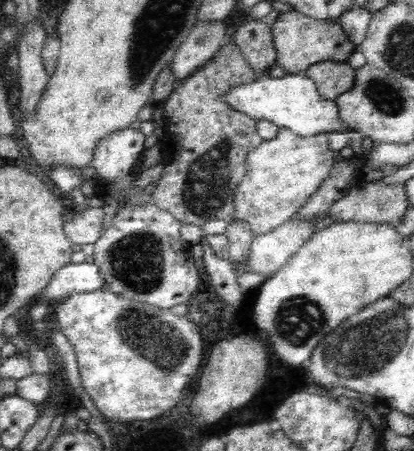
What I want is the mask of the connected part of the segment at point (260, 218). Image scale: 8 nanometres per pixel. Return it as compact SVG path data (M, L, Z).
M281 128L274 139L263 141L247 155L246 174L235 192L235 221L249 223L254 236L265 235L277 229L299 213L302 205L329 177L337 156L329 148L326 133L299 137L289 129Z

